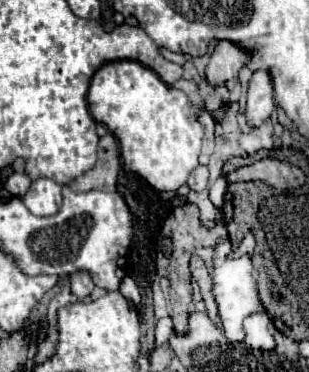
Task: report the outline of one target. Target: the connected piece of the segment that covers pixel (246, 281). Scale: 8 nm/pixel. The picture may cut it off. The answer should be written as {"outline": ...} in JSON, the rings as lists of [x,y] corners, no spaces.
{"outline":[[[229,239],[219,243],[215,247],[215,259],[213,259],[213,269],[211,269],[211,279],[213,279],[213,295],[219,307],[219,317],[221,317],[221,325],[225,329],[225,335],[231,341],[243,341],[243,329],[241,323],[249,313],[255,311],[265,311],[265,307],[261,305],[259,297],[257,297],[257,289],[255,289],[255,281],[253,281],[253,265],[251,265],[251,257],[243,255],[237,259],[227,259],[231,253],[231,243]]]}

